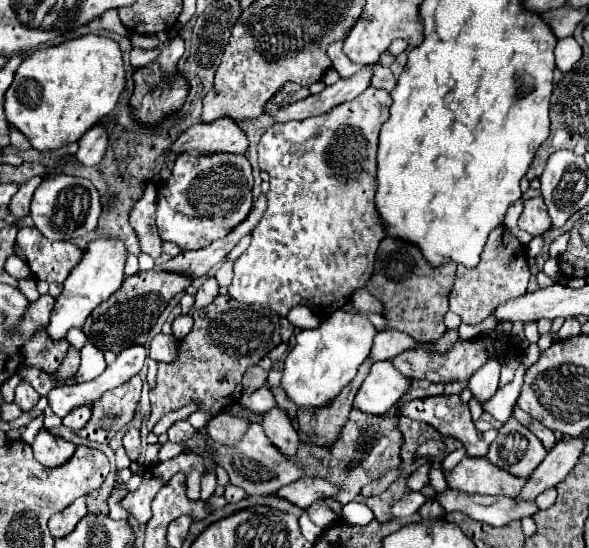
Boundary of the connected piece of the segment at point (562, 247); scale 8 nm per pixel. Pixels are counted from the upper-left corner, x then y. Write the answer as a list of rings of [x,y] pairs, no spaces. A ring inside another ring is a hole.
[[[565,232],[557,237],[549,247],[549,256],[552,258],[559,258],[567,249],[568,241],[570,239],[569,232]]]

